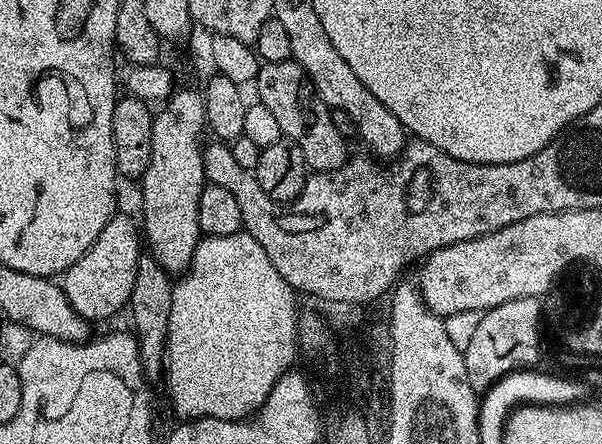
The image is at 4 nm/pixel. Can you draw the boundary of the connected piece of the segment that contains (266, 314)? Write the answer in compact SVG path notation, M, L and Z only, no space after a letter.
M243 232L234 236L201 237L200 243L196 245L191 266L188 267L183 277L175 283L172 295L172 322L168 326L168 352L166 355L168 398L172 401L173 408L181 414L179 416L181 419L221 418L231 422L244 420L268 399L272 391L274 376L285 373L284 357L288 354L288 341L291 343L294 338L292 297L294 297L292 287L286 284L286 280L282 280L282 276L278 276L278 268L274 268L274 264L270 264L270 256L266 256L266 252L262 249L262 244L258 244L258 240L254 240Z

